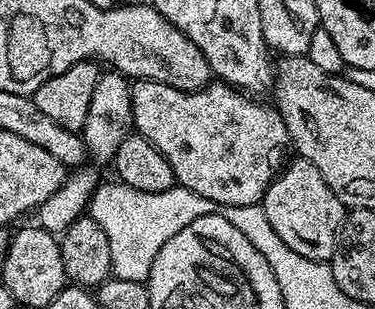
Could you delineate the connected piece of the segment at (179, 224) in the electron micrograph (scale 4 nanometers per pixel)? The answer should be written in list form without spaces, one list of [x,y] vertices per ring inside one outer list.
[[[117,179],[112,180],[106,185],[105,182],[98,184],[89,200],[87,213],[107,234],[107,243],[111,243],[112,276],[119,279],[148,282],[155,255],[159,255],[163,243],[179,235],[187,223],[203,215],[216,213],[219,209],[211,199],[203,199],[203,195],[195,195],[195,191],[178,184],[167,191],[152,193],[122,185]]]

